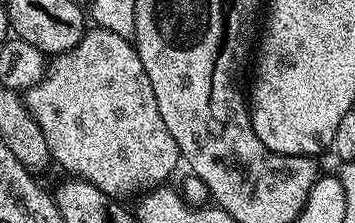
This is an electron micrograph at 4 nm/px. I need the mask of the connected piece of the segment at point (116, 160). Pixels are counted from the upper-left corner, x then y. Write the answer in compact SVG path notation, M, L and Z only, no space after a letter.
M99 26L89 27L78 46L51 57L42 79L27 89L23 98L46 138L53 161L57 165L60 163L69 177L98 186L102 194L135 197L143 190L163 185L167 181L164 179L176 167L181 167L178 142L174 142L174 134L166 130L166 122L162 122L162 114L158 114L154 86L150 86L146 66L142 66L142 58L138 58L135 43L127 36L119 36Z

